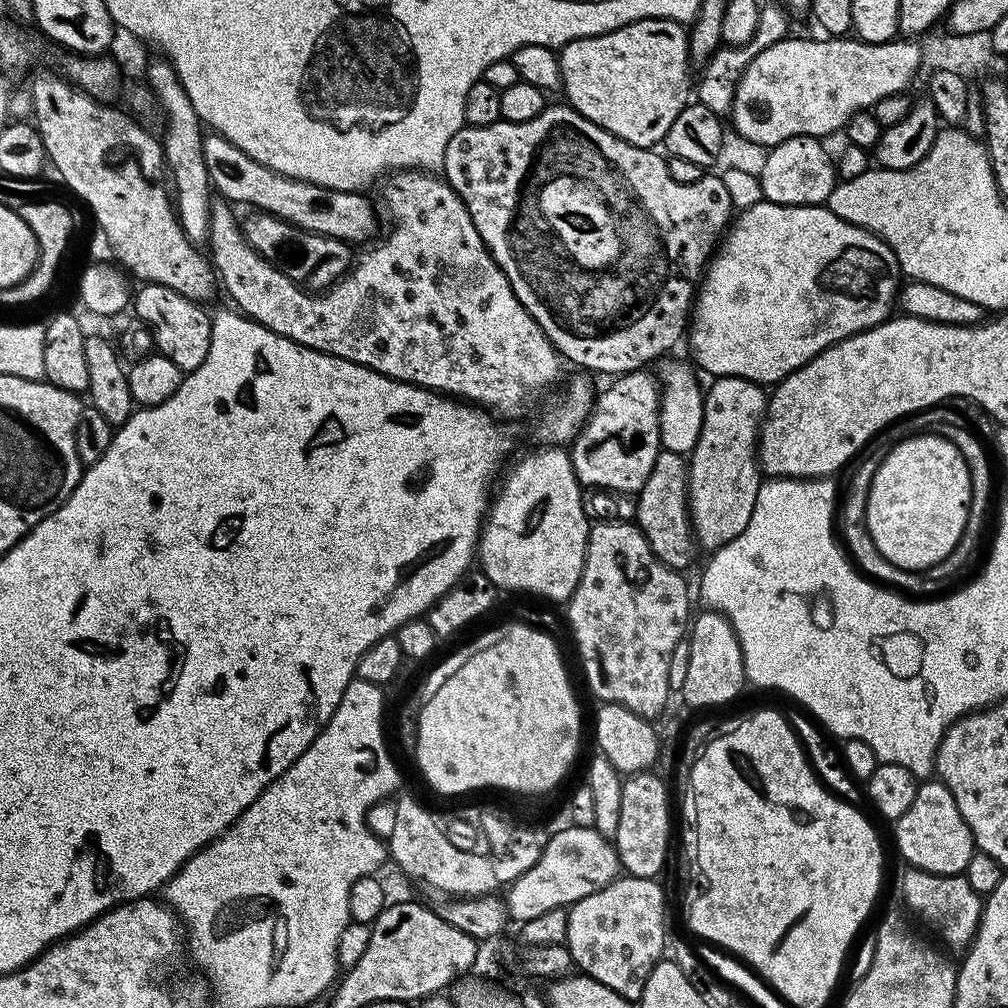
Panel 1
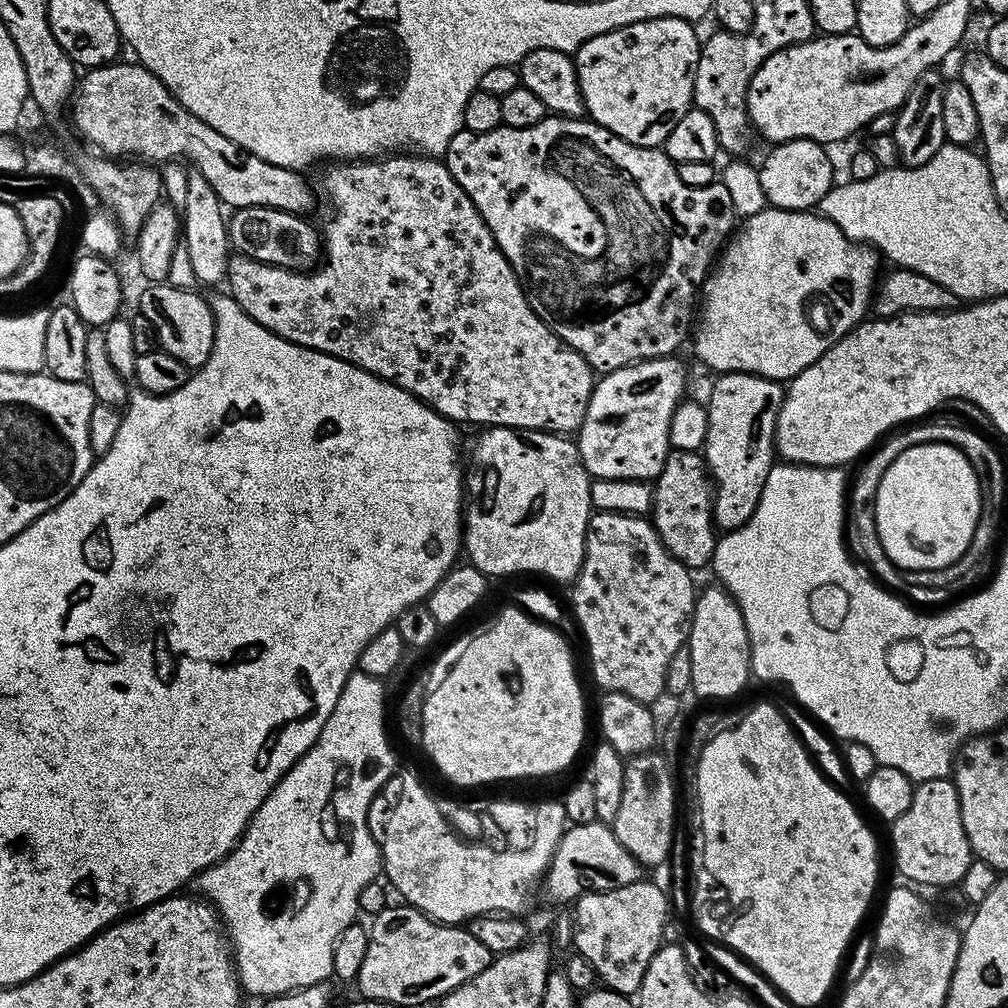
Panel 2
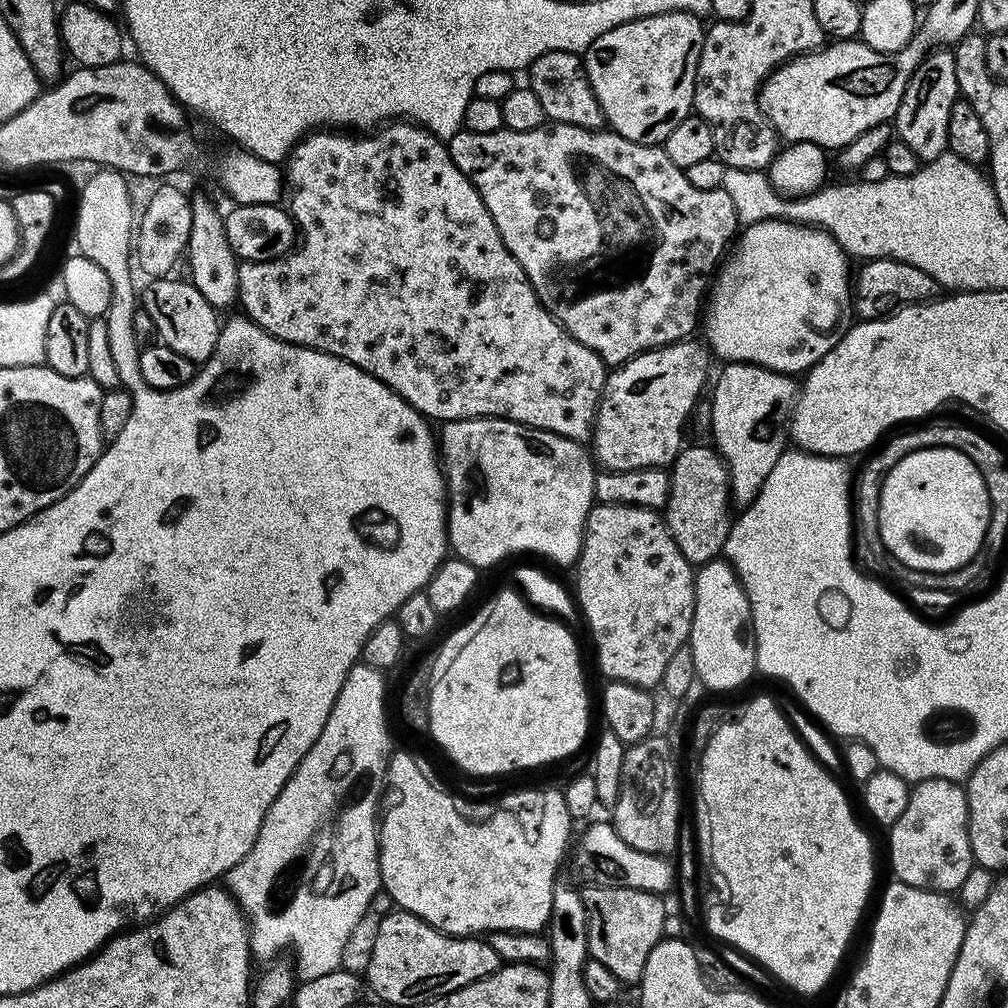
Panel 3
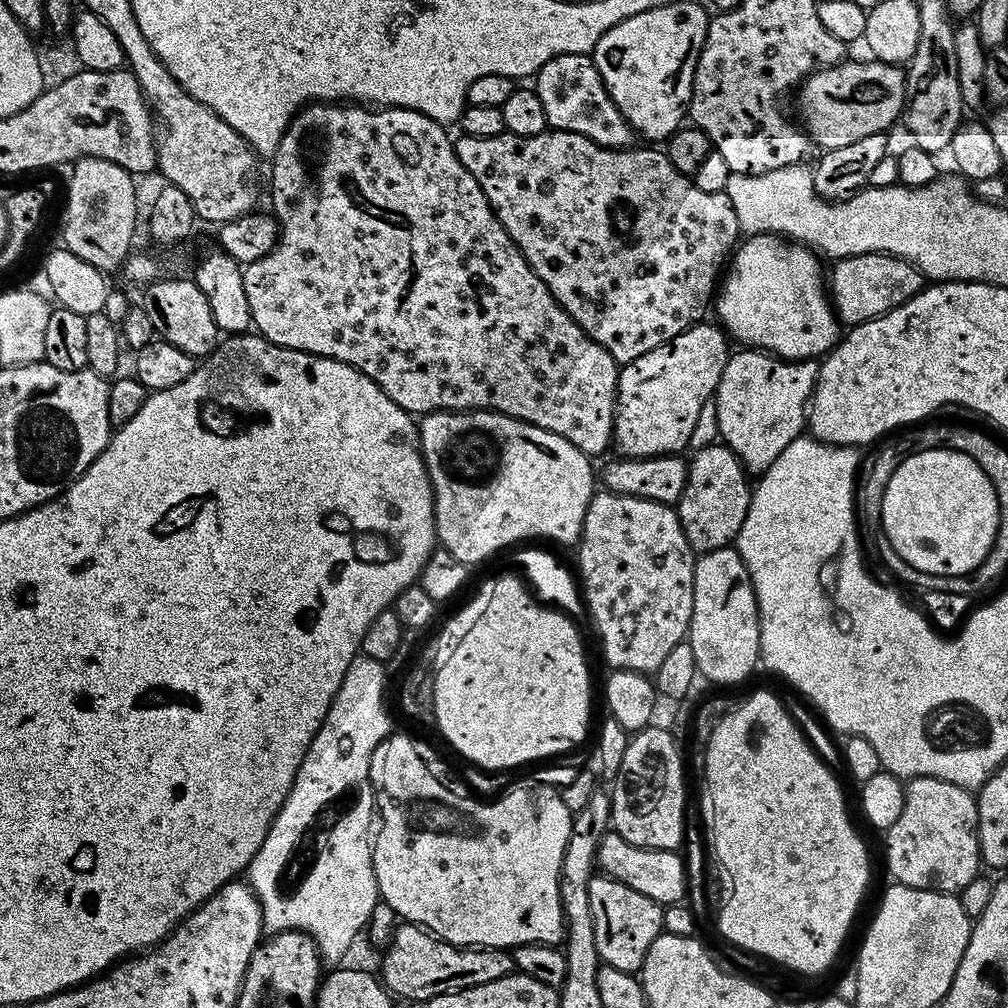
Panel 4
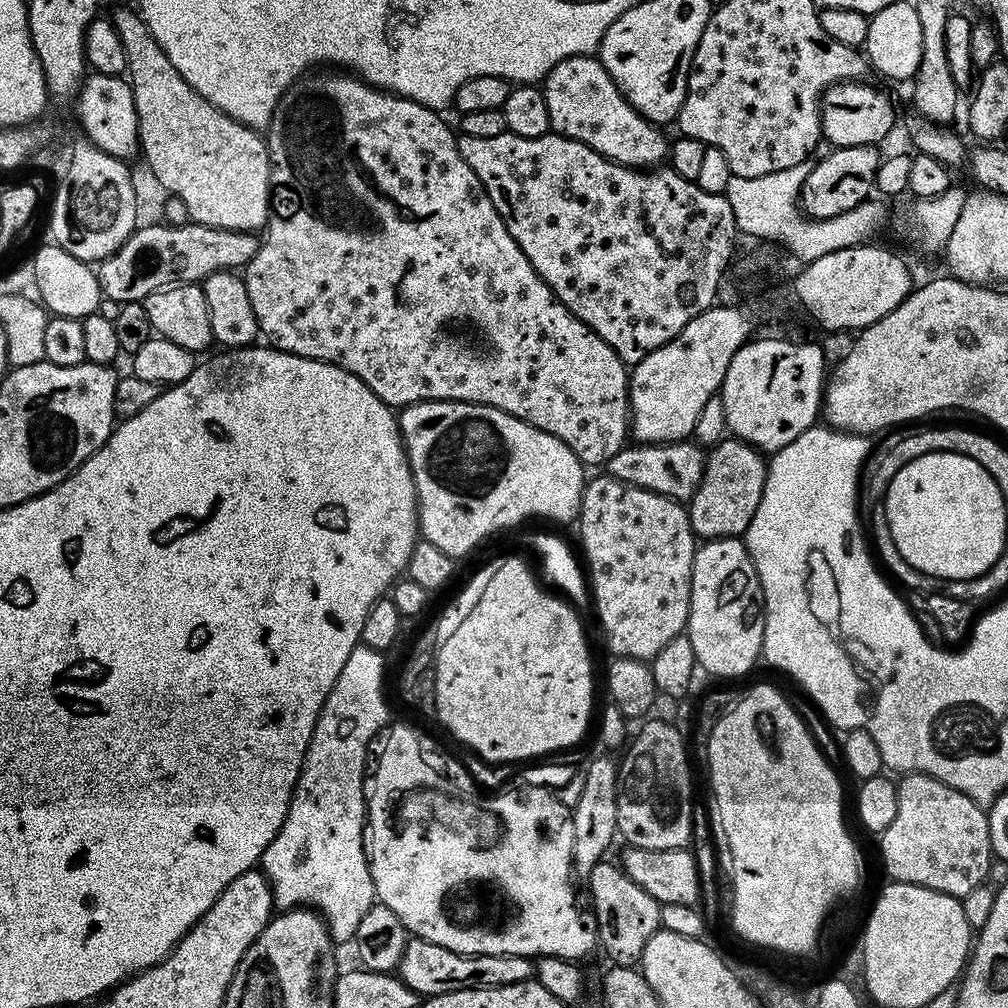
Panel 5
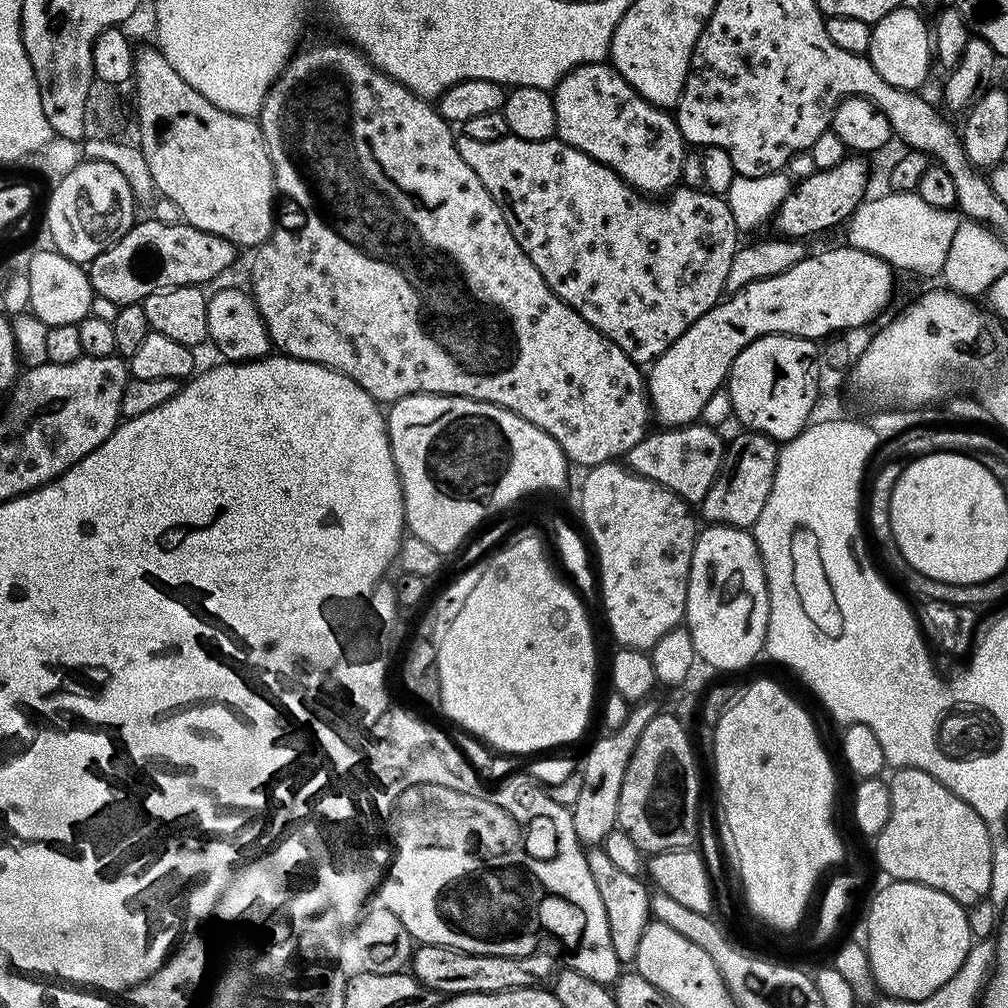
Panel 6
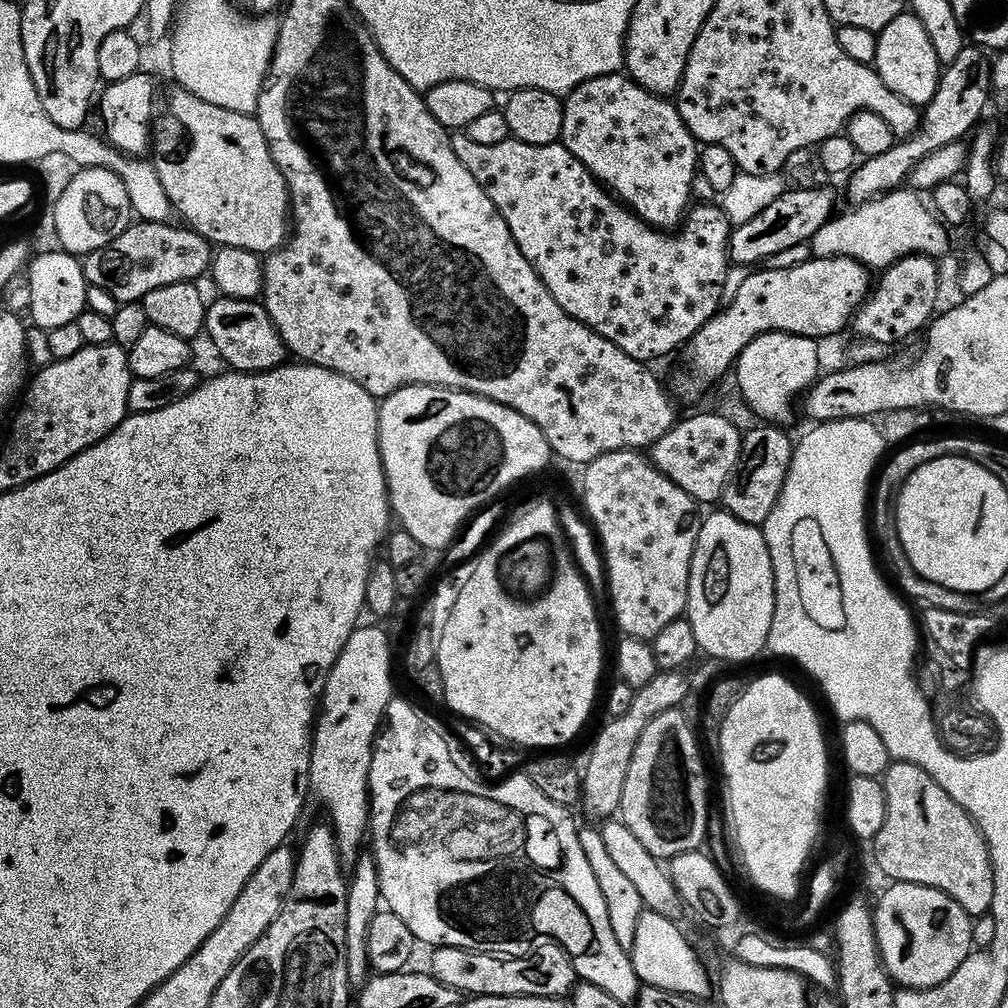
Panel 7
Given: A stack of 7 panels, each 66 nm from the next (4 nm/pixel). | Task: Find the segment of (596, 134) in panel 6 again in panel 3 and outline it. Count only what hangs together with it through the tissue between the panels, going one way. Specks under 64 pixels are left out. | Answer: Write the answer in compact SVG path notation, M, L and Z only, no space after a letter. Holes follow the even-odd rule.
M547 52L526 69L527 87L538 94L545 117L554 124L582 126L593 130L605 127L604 111L590 86L590 78L584 69L584 61L574 52Z

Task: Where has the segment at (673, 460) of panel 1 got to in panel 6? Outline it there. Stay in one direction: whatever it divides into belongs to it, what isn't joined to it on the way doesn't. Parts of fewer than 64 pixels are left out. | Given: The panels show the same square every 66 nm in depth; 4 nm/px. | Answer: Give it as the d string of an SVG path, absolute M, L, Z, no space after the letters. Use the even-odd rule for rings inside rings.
M744 430L741 433L725 447L720 476L714 486L710 486L710 494L706 494L698 506L699 515L704 515L709 525L725 524L731 528L751 529L758 522L758 514L762 514L762 506L766 506L766 498L770 498L770 486L774 486L780 453L777 441L761 432Z

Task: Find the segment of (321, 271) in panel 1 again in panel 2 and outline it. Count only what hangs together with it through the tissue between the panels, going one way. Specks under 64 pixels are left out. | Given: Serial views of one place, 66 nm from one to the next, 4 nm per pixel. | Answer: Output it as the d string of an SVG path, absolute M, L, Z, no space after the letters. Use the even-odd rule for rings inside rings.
M266 206L237 208L227 217L228 243L239 255L249 256L263 264L290 268L294 272L312 270L322 256L322 236L304 216Z

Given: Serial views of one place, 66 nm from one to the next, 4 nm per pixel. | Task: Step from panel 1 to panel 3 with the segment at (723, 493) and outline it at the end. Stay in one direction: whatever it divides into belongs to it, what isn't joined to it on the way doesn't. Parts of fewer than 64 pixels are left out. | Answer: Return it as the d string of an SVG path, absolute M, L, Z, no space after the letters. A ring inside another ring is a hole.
M725 363L712 388L712 440L732 478L732 503L743 510L758 498L774 462L790 440L790 417L798 395L791 375L757 364Z

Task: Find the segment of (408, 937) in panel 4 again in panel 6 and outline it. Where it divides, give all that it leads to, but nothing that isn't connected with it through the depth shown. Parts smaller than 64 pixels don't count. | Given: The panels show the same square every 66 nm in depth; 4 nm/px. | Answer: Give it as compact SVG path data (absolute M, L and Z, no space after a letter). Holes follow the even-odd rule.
M420 944L413 951L410 971L418 982L430 990L448 996L462 994L494 994L515 988L542 988L551 985L558 960L548 950L537 950L528 956L483 956L459 952L457 948L443 948L441 944Z

